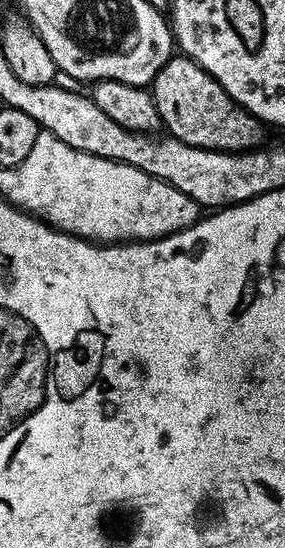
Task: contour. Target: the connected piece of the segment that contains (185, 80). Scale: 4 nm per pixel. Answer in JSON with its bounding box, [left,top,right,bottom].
[149,53,264,151]

